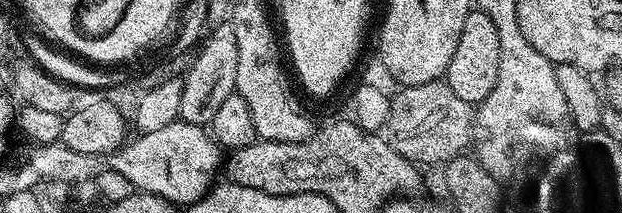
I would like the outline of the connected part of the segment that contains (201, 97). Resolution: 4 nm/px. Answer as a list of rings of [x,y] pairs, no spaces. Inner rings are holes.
[[[226,20],[214,25],[211,34],[200,45],[201,52],[193,62],[193,67],[183,74],[184,88],[180,121],[190,122],[205,128],[212,123],[216,110],[223,105],[227,96],[234,94],[237,88],[235,72],[239,72],[239,44],[235,40],[235,28],[232,21]]]

